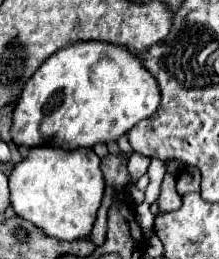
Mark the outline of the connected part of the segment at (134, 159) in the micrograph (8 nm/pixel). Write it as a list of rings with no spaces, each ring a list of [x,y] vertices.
[[[135,152],[129,156],[129,168],[131,168],[133,180],[137,180],[139,176],[145,174],[147,164],[149,164],[149,158],[147,156],[141,156],[141,154],[135,154]]]

